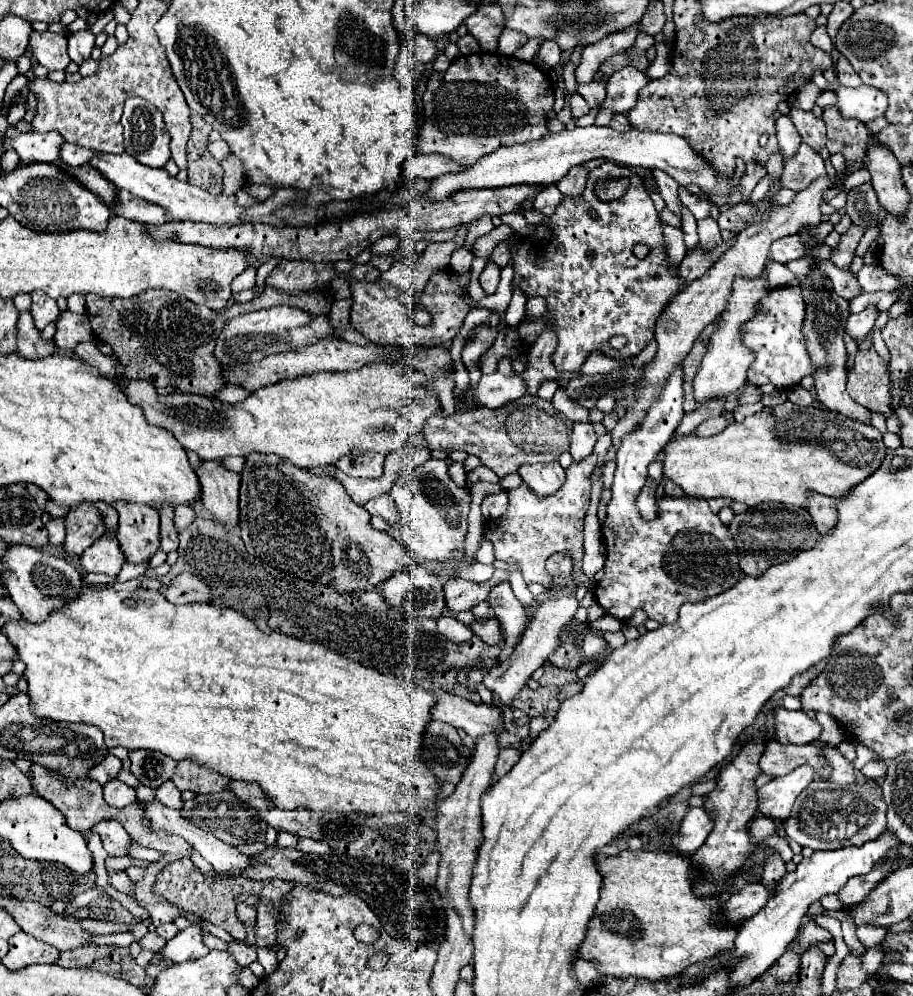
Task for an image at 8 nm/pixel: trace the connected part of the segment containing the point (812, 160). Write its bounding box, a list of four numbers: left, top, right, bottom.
[780,144,826,192]

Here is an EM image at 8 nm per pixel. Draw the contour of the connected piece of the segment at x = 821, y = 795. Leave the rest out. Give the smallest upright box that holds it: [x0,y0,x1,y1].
[784,780,886,850]

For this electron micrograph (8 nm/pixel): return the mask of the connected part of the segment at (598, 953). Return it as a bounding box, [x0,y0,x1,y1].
[578,850,738,980]

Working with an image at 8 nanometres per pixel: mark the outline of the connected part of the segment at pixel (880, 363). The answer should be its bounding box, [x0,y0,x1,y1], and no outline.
[848,348,892,416]

